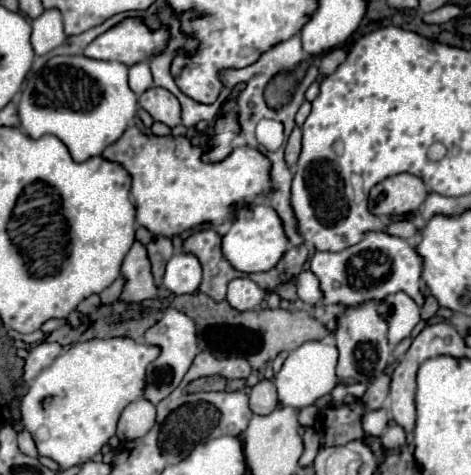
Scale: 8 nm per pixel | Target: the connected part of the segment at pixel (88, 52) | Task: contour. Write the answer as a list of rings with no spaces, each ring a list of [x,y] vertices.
[[[126,19],[116,29],[96,37],[84,49],[84,55],[90,59],[134,65],[160,53],[166,47],[166,41],[166,29],[152,33],[140,19]]]

